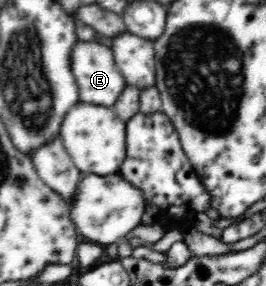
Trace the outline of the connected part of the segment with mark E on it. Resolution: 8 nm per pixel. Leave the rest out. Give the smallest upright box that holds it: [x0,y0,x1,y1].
[71,42,127,108]

